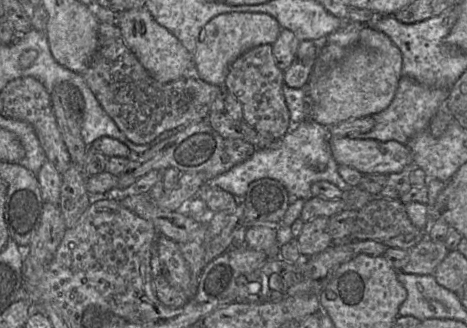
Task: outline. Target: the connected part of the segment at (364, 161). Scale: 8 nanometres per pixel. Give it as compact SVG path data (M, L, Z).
M332 136L329 147L338 165L352 167L363 175L399 173L412 165L407 145L397 141Z

